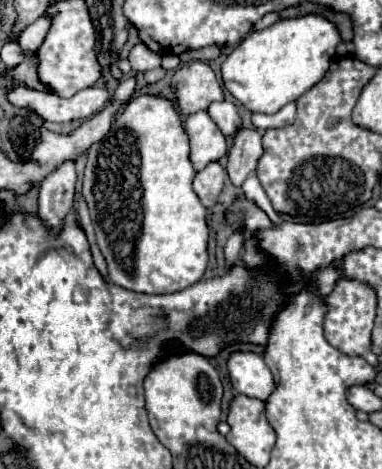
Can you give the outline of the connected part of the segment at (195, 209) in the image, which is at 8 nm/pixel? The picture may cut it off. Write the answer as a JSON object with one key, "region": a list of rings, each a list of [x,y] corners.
{"region":[[[139,94],[115,116],[109,134],[87,152],[83,172],[83,198],[89,206],[97,244],[107,260],[111,282],[145,294],[169,294],[199,282],[207,266],[205,206],[191,188],[195,168],[189,160],[189,136],[173,100],[161,94]]]}

